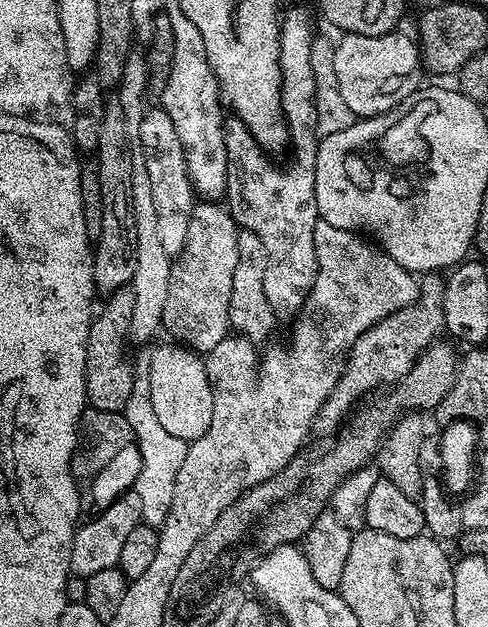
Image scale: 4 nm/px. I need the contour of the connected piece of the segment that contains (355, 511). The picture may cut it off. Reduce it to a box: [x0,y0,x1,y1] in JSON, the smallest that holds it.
[300,464,380,589]

